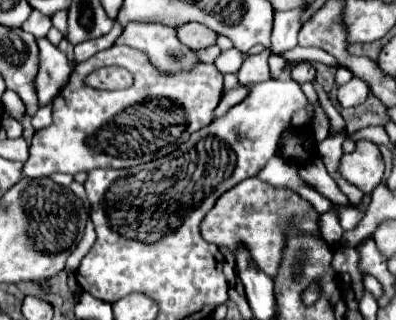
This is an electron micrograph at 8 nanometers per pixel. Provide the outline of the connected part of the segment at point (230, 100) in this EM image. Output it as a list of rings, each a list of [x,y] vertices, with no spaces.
[[[237,87],[237,89],[229,89],[229,91],[225,91],[223,93],[223,99],[219,101],[219,107],[215,109],[215,117],[219,117],[219,115],[225,115],[225,111],[227,109],[231,109],[231,107],[235,107],[237,103],[241,103],[243,99],[245,99],[245,95],[249,93],[249,87]]]

